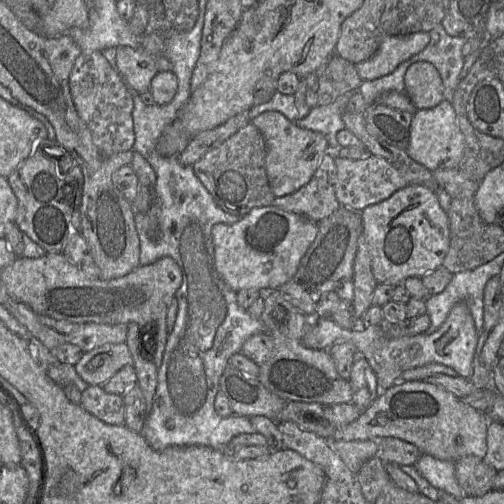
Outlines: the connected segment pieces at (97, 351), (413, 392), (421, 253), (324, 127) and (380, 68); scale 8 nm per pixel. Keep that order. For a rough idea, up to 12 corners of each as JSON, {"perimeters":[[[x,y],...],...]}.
{"perimeters":[[[126,342],[84,353],[75,364],[89,385],[133,365]],[[399,381],[333,441],[395,437],[440,460],[483,459],[484,413]],[[408,184],[361,219],[378,284],[442,266],[447,211]],[[347,92],[328,105],[311,108],[294,122],[322,133],[330,148],[345,129],[342,114],[351,95]],[[425,31],[388,36],[356,64],[362,81],[388,75],[421,52]]]}

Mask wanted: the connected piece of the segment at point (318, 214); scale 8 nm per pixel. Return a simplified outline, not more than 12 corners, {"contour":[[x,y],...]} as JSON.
{"contour":[[335,156],[272,205],[319,223],[340,207]]}

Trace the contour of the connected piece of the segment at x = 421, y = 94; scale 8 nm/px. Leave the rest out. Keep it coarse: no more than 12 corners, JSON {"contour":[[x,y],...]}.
{"contour":[[429,62],[410,65],[404,92],[417,110],[444,100],[442,78]]}

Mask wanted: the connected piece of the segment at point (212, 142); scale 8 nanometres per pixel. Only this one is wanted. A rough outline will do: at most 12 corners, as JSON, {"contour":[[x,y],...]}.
{"contour":[[249,110],[191,138],[179,155],[193,166],[251,123]]}

